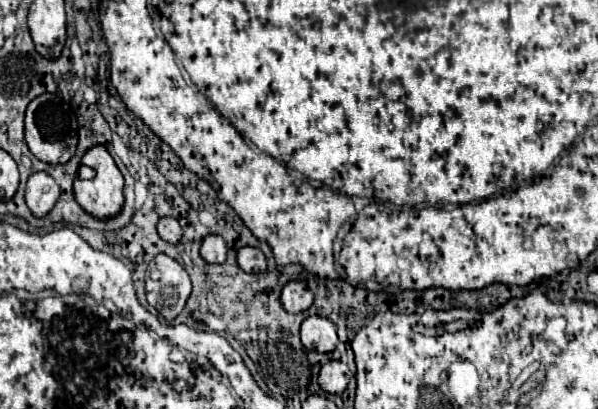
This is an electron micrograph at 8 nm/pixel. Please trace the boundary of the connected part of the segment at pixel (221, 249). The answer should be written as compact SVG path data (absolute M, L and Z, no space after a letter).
M207 235L201 245L201 257L207 263L225 263L227 245L219 235Z

